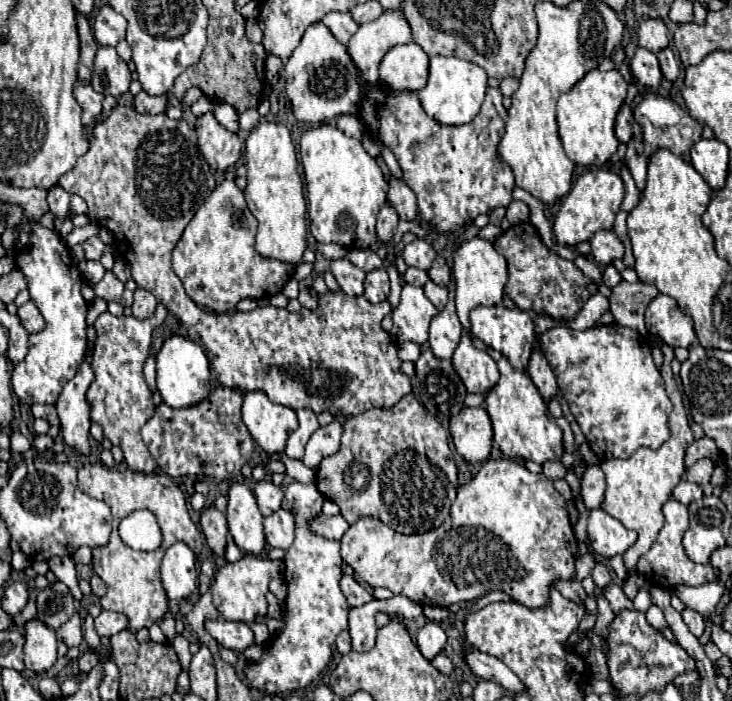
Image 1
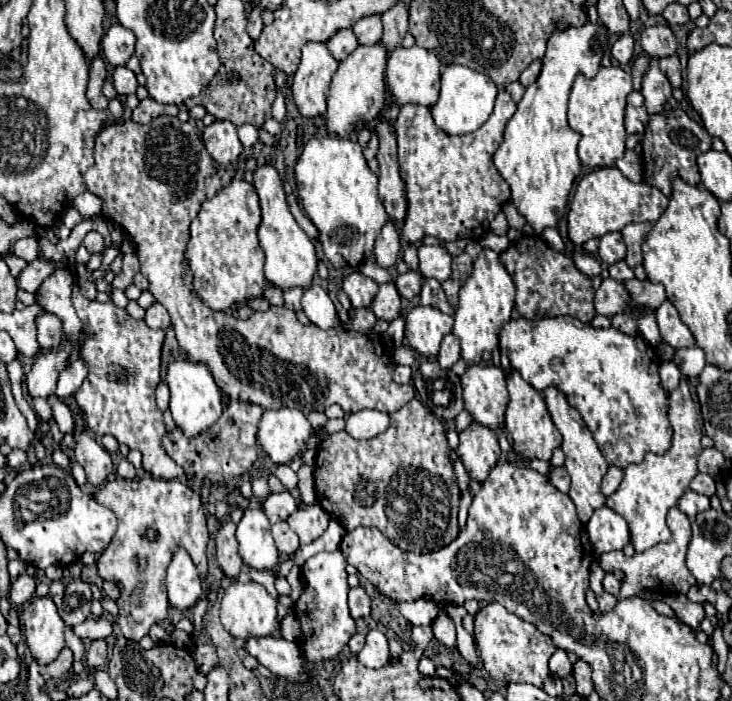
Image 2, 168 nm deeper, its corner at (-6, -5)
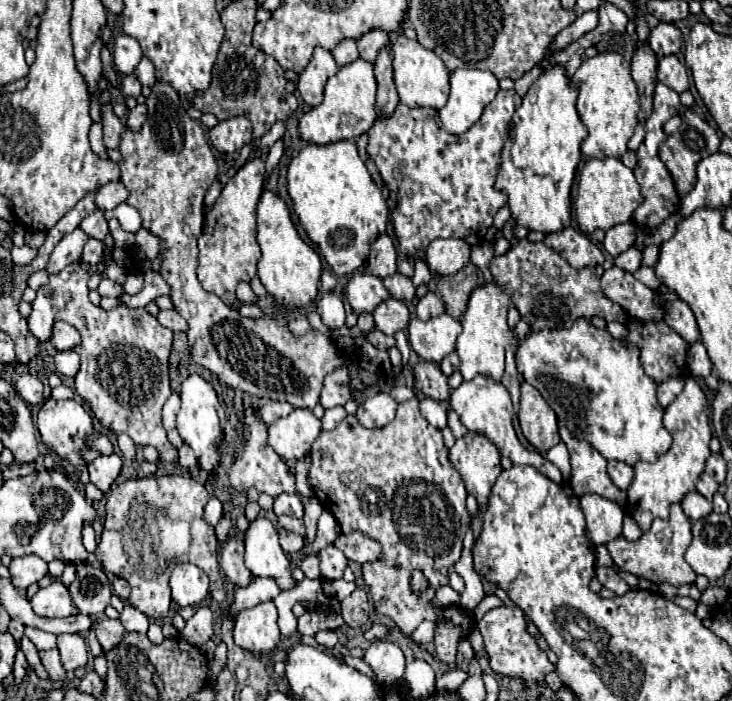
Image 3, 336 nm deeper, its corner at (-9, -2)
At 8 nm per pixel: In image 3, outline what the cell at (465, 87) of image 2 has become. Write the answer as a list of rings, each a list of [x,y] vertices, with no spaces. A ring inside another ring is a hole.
[[[456,69],[452,75],[450,75],[450,97],[448,97],[448,103],[438,111],[440,115],[440,121],[444,125],[444,129],[448,133],[454,133],[454,135],[460,135],[460,133],[466,133],[482,115],[484,107],[488,103],[492,103],[492,99],[496,97],[498,93],[498,79],[490,73],[490,71],[480,71],[480,69]]]

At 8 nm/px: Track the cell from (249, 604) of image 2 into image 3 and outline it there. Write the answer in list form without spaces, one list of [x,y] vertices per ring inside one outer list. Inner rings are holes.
[[[266,601],[266,603],[260,603],[252,609],[244,609],[236,619],[234,619],[234,641],[244,647],[246,651],[250,653],[270,653],[278,647],[280,643],[280,631],[278,631],[278,613],[276,613],[276,607],[272,601]]]

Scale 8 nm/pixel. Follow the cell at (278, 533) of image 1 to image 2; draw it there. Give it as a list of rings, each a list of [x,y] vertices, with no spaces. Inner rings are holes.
[[[287,522],[273,524],[273,540],[277,544],[277,550],[281,554],[287,554],[287,556],[293,556],[293,552],[299,546],[299,538],[297,538],[297,534],[291,530],[291,526]]]

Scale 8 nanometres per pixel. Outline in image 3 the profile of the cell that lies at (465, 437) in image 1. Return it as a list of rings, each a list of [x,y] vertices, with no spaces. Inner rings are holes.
[[[466,433],[448,449],[448,459],[462,475],[466,491],[476,497],[484,511],[488,507],[490,491],[502,473],[496,447],[480,433]]]

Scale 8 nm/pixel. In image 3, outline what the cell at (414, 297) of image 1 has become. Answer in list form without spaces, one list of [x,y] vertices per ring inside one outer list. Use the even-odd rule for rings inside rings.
[[[442,313],[430,321],[414,319],[408,327],[410,347],[424,359],[440,363],[448,353],[456,349],[456,339],[462,333],[460,321]]]

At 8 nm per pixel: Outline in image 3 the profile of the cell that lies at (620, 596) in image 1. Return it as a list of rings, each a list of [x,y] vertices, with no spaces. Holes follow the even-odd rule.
[[[674,503],[670,511],[672,513],[668,519],[655,519],[651,528],[646,533],[642,533],[640,539],[628,541],[624,537],[618,537],[614,541],[608,541],[606,549],[620,569],[638,577],[646,577],[654,583],[670,583],[672,587],[680,587],[696,581],[694,569],[684,561],[684,553],[692,543],[692,525],[690,519],[684,515],[680,503]]]

